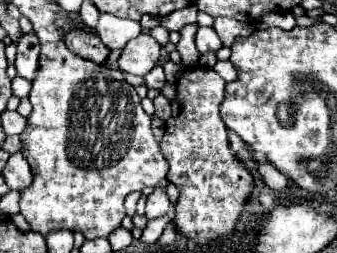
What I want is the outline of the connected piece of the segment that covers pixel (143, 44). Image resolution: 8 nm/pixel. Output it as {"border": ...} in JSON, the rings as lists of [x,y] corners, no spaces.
{"border":[[[139,34],[131,42],[127,42],[117,64],[123,72],[145,76],[159,62],[159,56],[161,46],[157,44],[157,40],[149,34]]]}

